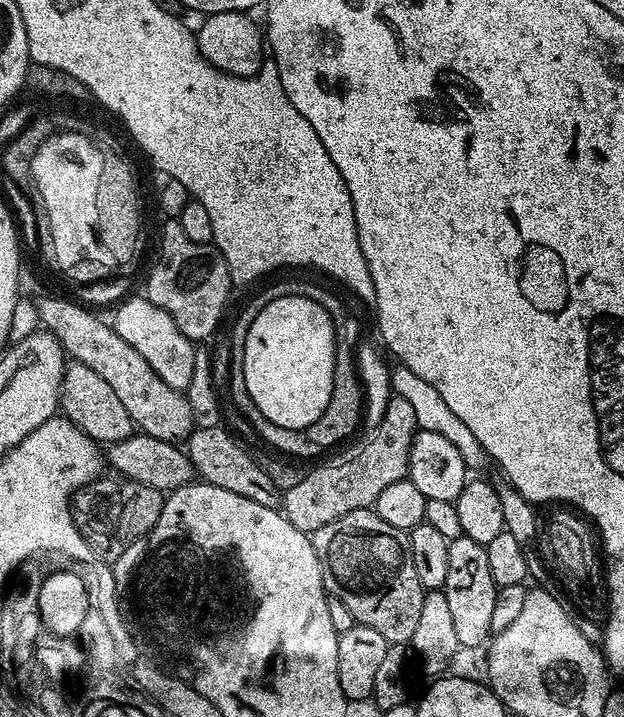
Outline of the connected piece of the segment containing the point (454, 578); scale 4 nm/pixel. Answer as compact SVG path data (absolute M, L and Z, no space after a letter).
M463 535L448 541L450 567L442 591L450 605L454 621L454 634L458 634L461 649L487 645L492 627L490 617L494 614L494 598L498 591L494 578L490 578L490 562L486 562L485 545L474 542L474 538Z

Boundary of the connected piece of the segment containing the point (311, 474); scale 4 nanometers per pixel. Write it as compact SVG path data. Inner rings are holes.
M392 394L386 403L382 422L370 429L365 440L357 439L348 446L353 448L345 447L340 450L345 452L337 451L332 454L337 456L322 461L317 468L309 467L304 473L302 482L298 482L298 486L283 489L284 517L298 530L311 534L354 510L372 508L378 494L382 494L386 486L407 477L410 446L417 431L414 409L410 402Z

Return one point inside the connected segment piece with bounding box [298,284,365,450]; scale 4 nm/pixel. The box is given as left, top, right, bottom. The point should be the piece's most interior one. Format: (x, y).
(344, 413)

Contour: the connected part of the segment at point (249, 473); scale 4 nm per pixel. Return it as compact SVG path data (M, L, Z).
M223 427L212 429L196 428L186 437L186 451L188 460L192 464L192 471L205 484L213 484L224 490L230 490L244 498L250 498L250 502L258 502L267 508L273 507L278 500L278 490L262 474L258 462L254 462L251 451L244 448L228 432L223 432Z

